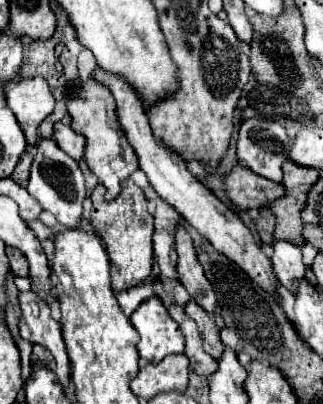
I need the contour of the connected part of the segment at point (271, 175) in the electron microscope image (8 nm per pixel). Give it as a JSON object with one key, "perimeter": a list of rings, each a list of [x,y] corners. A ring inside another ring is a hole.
{"perimeter":[[[246,119],[238,137],[238,159],[256,175],[282,183],[282,165],[290,153],[290,139],[280,123]]]}

